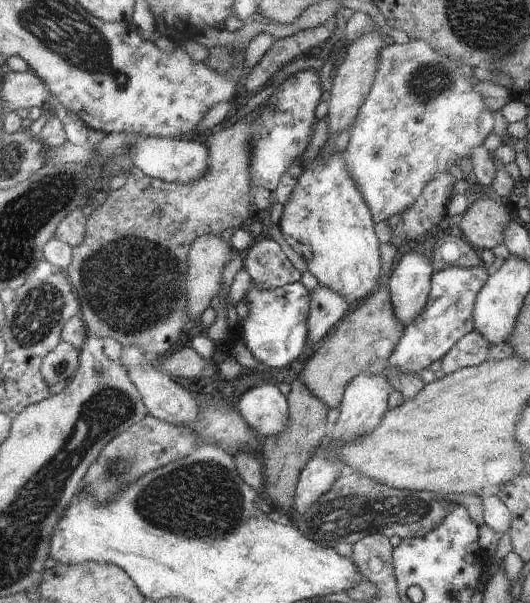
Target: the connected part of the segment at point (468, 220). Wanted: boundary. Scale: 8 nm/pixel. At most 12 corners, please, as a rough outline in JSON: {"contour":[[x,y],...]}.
{"contour":[[475,195],[455,232],[479,252],[503,244],[504,204]]}

